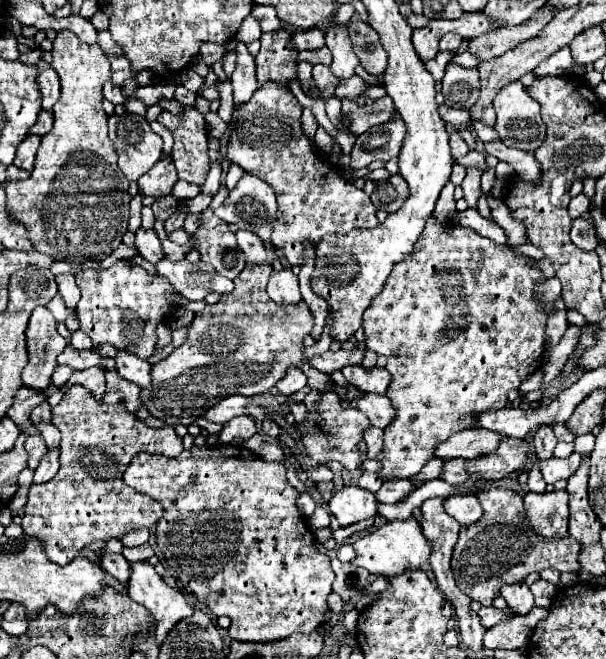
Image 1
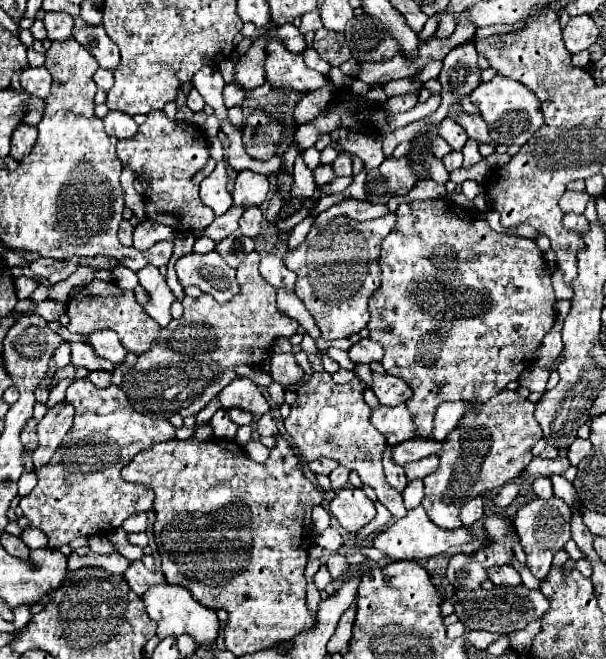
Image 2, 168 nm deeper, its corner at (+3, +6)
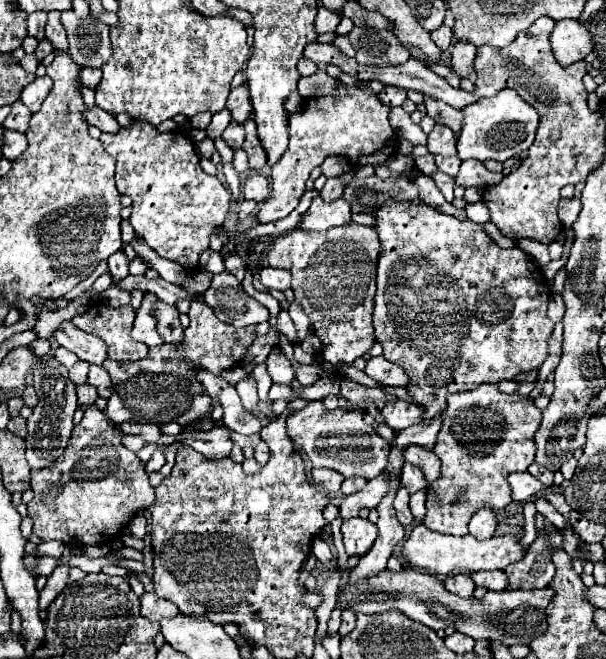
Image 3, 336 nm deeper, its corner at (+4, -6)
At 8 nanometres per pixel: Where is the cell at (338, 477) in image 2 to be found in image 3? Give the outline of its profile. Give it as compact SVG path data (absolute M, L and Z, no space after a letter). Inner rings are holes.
M347 478L341 486L341 492L343 494L353 494L353 492L361 490L365 484L367 484L367 480L363 480L363 478Z

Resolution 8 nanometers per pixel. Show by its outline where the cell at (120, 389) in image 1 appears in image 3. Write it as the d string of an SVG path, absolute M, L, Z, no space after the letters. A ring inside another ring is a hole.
M79 384L77 386L77 400L79 400L79 406L85 410L97 400L97 390L89 384Z

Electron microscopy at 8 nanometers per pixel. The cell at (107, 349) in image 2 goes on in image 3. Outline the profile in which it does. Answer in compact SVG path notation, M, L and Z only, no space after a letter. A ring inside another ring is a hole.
M63 322L53 336L59 346L71 350L81 360L87 360L91 364L103 364L103 360L107 358L107 344L103 344L103 340L71 326L69 322Z

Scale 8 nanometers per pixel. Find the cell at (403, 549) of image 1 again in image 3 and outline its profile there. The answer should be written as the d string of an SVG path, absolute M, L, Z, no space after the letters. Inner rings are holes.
M423 524L415 526L409 540L405 540L401 554L407 558L407 562L413 568L419 568L427 574L435 576L447 576L451 572L471 572L471 570L505 570L509 564L521 560L527 552L527 546L521 544L519 538L507 534L507 536L495 536L489 540L475 540L473 536L445 536L439 532L431 532Z

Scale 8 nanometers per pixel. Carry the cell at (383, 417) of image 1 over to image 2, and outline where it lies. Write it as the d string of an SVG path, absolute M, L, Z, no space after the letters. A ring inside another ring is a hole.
M378 404L376 408L372 408L370 422L378 428L380 434L386 436L392 446L416 438L416 426L412 424L410 412L404 404L398 404L396 408L384 408L382 404Z

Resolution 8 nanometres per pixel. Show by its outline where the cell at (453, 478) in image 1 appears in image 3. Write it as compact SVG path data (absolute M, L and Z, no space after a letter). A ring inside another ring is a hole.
M403 464L401 486L405 486L409 494L415 494L417 490L421 490L421 488L427 488L427 482L425 482L423 474L419 472L419 468L415 468L413 464Z

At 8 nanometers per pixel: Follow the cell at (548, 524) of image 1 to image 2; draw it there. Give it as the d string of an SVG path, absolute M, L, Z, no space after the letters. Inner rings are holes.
M536 496L528 504L524 504L522 508L516 510L514 526L516 526L516 532L520 536L522 548L528 556L528 568L536 578L548 576L554 554L570 540L570 516L572 514L570 514L568 504L558 496L552 496L548 500Z

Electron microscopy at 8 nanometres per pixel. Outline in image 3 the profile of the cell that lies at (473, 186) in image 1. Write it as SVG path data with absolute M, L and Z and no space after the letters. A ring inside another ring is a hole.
M501 90L495 96L483 98L475 104L465 106L463 110L463 128L457 142L459 158L477 158L481 162L495 158L499 162L505 162L509 158L517 158L521 152L525 152L537 132L539 116L533 106L529 106L515 90Z

